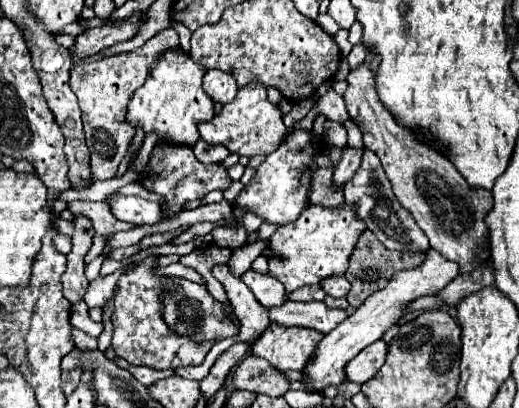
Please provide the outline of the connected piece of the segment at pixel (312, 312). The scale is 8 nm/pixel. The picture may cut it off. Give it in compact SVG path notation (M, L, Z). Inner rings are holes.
M285 301L281 307L267 309L271 321L277 321L279 325L297 325L297 327L309 327L321 333L333 331L345 317L347 311L343 309L329 309L325 303L293 303Z

